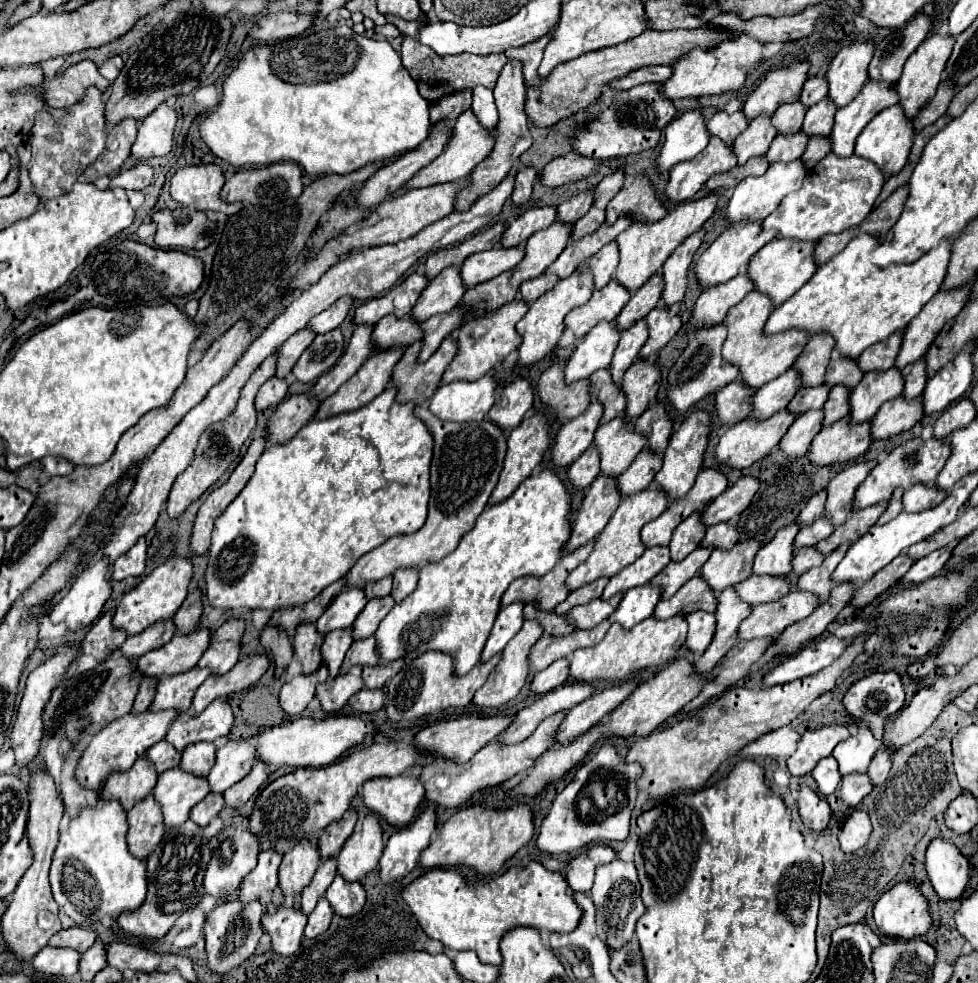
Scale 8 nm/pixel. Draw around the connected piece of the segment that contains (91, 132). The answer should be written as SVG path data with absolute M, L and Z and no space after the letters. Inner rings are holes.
M95 86L87 88L83 100L69 108L61 110L41 110L35 116L35 124L31 128L31 168L29 178L35 184L35 192L43 198L55 198L63 192L71 190L77 182L77 176L85 172L93 160L105 150L107 138L107 122L105 122L105 100L109 92L103 92Z

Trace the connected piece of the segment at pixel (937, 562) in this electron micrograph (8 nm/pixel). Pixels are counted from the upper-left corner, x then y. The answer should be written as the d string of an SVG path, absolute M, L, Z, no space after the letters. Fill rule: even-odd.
M941 548L937 552L931 552L929 556L917 560L911 566L911 570L903 576L901 582L915 582L915 584L919 584L919 582L935 576L945 566L945 562L951 558L951 552L953 552L951 548Z

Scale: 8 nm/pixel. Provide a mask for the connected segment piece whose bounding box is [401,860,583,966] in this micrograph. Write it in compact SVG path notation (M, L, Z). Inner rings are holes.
M533 860L527 866L511 866L501 876L479 878L475 884L455 866L433 868L403 886L401 898L429 938L439 940L447 950L473 950L483 964L493 966L499 966L503 960L499 942L507 930L531 926L547 932L571 932L583 914L565 878Z

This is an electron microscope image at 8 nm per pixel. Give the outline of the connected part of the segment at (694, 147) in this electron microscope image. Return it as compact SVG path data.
M687 110L665 128L665 144L659 152L657 166L671 170L675 164L695 158L707 142L709 132L701 110Z

